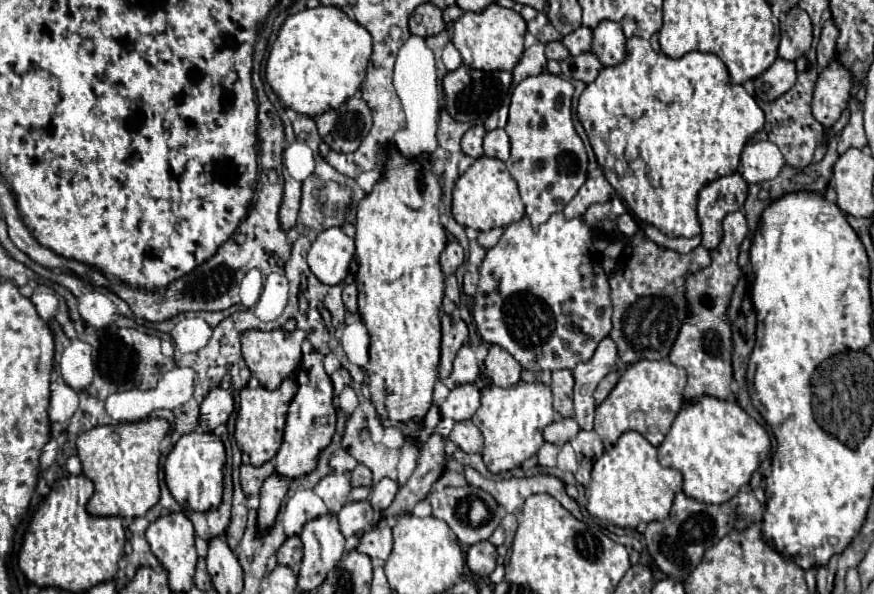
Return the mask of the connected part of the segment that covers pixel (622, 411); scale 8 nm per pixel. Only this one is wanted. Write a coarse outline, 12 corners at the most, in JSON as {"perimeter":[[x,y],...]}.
{"perimeter":[[669,359],[629,365],[595,409],[609,451],[625,431],[661,445],[687,373]]}

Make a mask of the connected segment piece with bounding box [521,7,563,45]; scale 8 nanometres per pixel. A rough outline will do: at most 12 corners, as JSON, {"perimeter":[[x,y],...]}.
{"perimeter":[[523,7],[527,31],[541,43],[561,41],[563,35],[543,11]]}

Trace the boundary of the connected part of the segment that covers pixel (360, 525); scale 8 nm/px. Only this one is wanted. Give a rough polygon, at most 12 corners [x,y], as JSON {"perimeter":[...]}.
{"perimeter":[[369,501],[345,505],[339,515],[341,533],[351,537],[371,527]]}

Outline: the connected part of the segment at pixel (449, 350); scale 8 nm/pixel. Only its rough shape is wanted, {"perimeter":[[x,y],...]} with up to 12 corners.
{"perimeter":[[441,317],[441,379],[449,377],[453,359],[469,331],[461,319]]}

